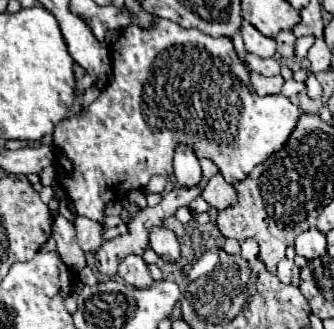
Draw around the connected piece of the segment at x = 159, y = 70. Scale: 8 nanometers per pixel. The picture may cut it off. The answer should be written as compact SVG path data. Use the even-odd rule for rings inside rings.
M156 19L156 25L150 29L128 25L110 48L114 79L88 109L62 119L54 129L58 181L74 205L76 215L92 221L102 223L106 203L120 201L128 191L144 189L150 177L170 175L174 147L180 143L194 147L198 159L212 159L228 183L246 179L256 165L284 147L296 127L296 119L302 115L300 107L282 95L258 97L252 91L248 69L238 59L232 39L228 37L214 39L198 29L184 29L178 23Z

